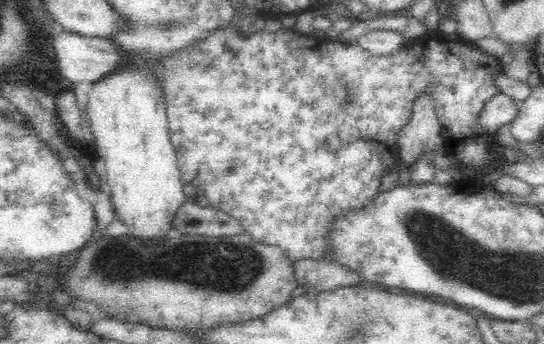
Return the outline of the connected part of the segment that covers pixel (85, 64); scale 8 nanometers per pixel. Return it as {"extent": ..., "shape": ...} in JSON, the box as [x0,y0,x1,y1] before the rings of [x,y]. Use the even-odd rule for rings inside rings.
{"extent":[48,17,515,262],"shape":[[[237,17],[237,18],[236,18],[236,19],[233,19],[233,18],[232,18],[232,19],[229,19],[229,21],[227,21],[227,23],[221,23],[221,25],[219,25],[219,27],[215,27],[215,28],[214,28],[214,29],[213,29],[213,31],[207,31],[207,32],[206,32],[206,33],[205,33],[205,35],[203,35],[203,36],[198,36],[198,37],[197,37],[197,39],[193,39],[193,43],[189,43],[189,44],[186,44],[186,45],[185,45],[185,47],[179,47],[179,48],[174,48],[174,49],[173,49],[173,51],[155,51],[155,52],[151,52],[151,51],[138,51],[138,49],[132,49],[132,47],[124,47],[124,43],[119,43],[119,42],[118,42],[118,41],[116,41],[116,40],[115,40],[115,39],[109,39],[109,38],[102,38],[102,37],[87,37],[87,36],[86,36],[86,35],[79,35],[79,34],[78,34],[78,33],[77,33],[77,32],[76,32],[76,31],[69,31],[69,30],[68,30],[68,29],[65,29],[65,28],[64,28],[64,29],[61,29],[61,27],[59,27],[59,29],[57,29],[57,31],[55,31],[55,35],[53,35],[53,40],[51,40],[51,41],[48,41],[48,47],[49,47],[49,48],[50,48],[50,50],[49,50],[49,51],[48,51],[48,52],[49,52],[49,56],[51,56],[51,60],[53,60],[53,66],[52,66],[52,70],[54,70],[54,71],[55,71],[55,72],[56,72],[56,74],[58,74],[58,75],[63,75],[63,77],[65,77],[65,80],[66,80],[66,81],[67,81],[67,83],[68,83],[68,84],[77,84],[77,83],[83,83],[83,82],[87,82],[87,83],[94,83],[94,84],[97,84],[97,83],[99,83],[99,82],[105,82],[105,79],[109,79],[109,77],[111,77],[111,75],[121,75],[121,72],[122,72],[122,71],[123,71],[123,70],[125,70],[125,71],[129,71],[129,70],[139,70],[139,72],[141,72],[141,73],[142,73],[142,75],[146,75],[146,79],[150,79],[150,82],[153,82],[153,87],[154,87],[154,89],[157,89],[157,93],[159,93],[159,94],[161,94],[161,101],[162,101],[162,105],[163,105],[163,106],[165,106],[165,111],[166,111],[166,116],[167,116],[167,119],[168,119],[168,132],[169,132],[169,135],[168,135],[168,136],[169,136],[169,137],[170,137],[170,142],[171,142],[171,143],[172,143],[172,146],[173,146],[173,149],[174,149],[174,150],[175,150],[175,155],[176,155],[176,156],[177,156],[177,161],[178,161],[178,166],[179,166],[179,169],[180,169],[180,170],[181,170],[181,173],[180,173],[180,176],[181,176],[181,177],[182,177],[182,180],[183,180],[183,181],[184,181],[184,183],[185,183],[185,184],[190,184],[190,185],[192,185],[192,186],[193,186],[193,187],[195,187],[195,188],[196,188],[196,193],[197,193],[197,195],[199,195],[199,196],[202,196],[202,195],[203,195],[203,197],[205,197],[205,199],[207,199],[207,201],[209,201],[209,205],[210,205],[210,206],[211,206],[211,207],[214,207],[214,208],[217,208],[217,209],[220,209],[220,210],[221,210],[221,211],[224,211],[224,212],[225,212],[225,213],[228,213],[228,214],[229,214],[229,215],[232,215],[232,216],[233,216],[233,217],[234,217],[234,218],[235,218],[235,219],[236,219],[236,220],[237,220],[237,221],[238,221],[238,222],[239,222],[239,223],[240,223],[240,224],[241,224],[241,227],[242,227],[242,231],[245,231],[245,232],[247,232],[247,233],[248,233],[248,234],[249,234],[249,235],[250,235],[250,236],[251,236],[251,237],[252,237],[252,238],[253,238],[253,239],[254,239],[254,240],[255,240],[255,241],[258,241],[258,242],[261,242],[261,243],[264,243],[264,244],[267,244],[267,245],[272,245],[272,246],[277,246],[277,247],[280,247],[280,248],[281,248],[281,249],[282,249],[282,250],[283,250],[283,253],[284,253],[284,254],[285,254],[285,257],[288,257],[288,258],[289,258],[289,259],[292,259],[292,260],[293,260],[293,261],[294,261],[294,262],[301,262],[301,261],[313,261],[313,262],[333,262],[333,261],[338,261],[338,259],[336,259],[336,255],[337,255],[337,254],[339,254],[339,251],[336,251],[336,246],[335,246],[335,242],[331,242],[331,241],[333,241],[333,239],[332,239],[332,238],[331,238],[331,234],[329,234],[329,233],[333,233],[333,231],[335,231],[335,225],[336,225],[336,223],[337,223],[337,221],[340,221],[340,219],[341,219],[341,218],[347,218],[347,217],[348,217],[348,215],[349,215],[349,214],[357,214],[357,213],[360,213],[360,211],[361,211],[361,210],[367,210],[367,209],[369,209],[369,207],[371,207],[371,206],[372,206],[372,205],[373,205],[373,203],[375,203],[375,202],[376,202],[376,201],[377,201],[377,199],[379,199],[379,197],[380,197],[380,193],[381,193],[381,192],[383,192],[383,191],[381,191],[381,181],[383,181],[383,177],[385,177],[385,175],[389,175],[389,173],[391,173],[391,172],[392,172],[392,171],[393,171],[393,170],[397,170],[397,167],[399,167],[399,164],[400,164],[400,163],[401,163],[401,162],[403,162],[403,161],[402,161],[402,159],[401,159],[401,158],[400,158],[400,155],[399,155],[399,152],[400,152],[400,145],[399,145],[399,138],[400,138],[400,131],[401,131],[401,130],[402,130],[402,129],[403,129],[403,128],[404,128],[404,127],[405,127],[405,125],[407,125],[407,123],[409,123],[409,121],[411,121],[411,118],[412,118],[412,117],[413,117],[413,114],[414,114],[414,107],[415,107],[415,102],[416,102],[416,101],[417,101],[417,99],[419,99],[419,97],[421,97],[421,95],[425,95],[425,93],[427,93],[427,95],[429,95],[429,97],[431,97],[431,99],[433,99],[433,107],[435,107],[435,109],[433,109],[433,112],[435,112],[435,118],[437,118],[437,124],[439,124],[439,128],[441,128],[441,135],[442,135],[442,138],[443,138],[443,144],[442,144],[442,149],[444,149],[444,150],[443,150],[443,152],[444,152],[444,153],[445,153],[445,155],[447,155],[447,157],[449,157],[449,158],[451,158],[451,161],[453,161],[453,163],[455,163],[455,167],[462,167],[462,169],[466,169],[466,171],[470,171],[470,173],[472,173],[472,175],[473,175],[473,176],[474,176],[474,180],[475,180],[475,179],[477,179],[477,178],[478,178],[478,177],[479,177],[479,175],[480,175],[480,173],[482,173],[482,175],[487,175],[487,173],[491,173],[491,171],[501,171],[501,170],[503,170],[503,169],[507,169],[507,167],[508,167],[508,165],[509,165],[509,164],[515,164],[515,162],[514,162],[514,163],[508,163],[508,160],[507,160],[507,159],[504,159],[504,149],[505,149],[505,148],[507,148],[507,147],[504,147],[504,146],[502,146],[502,145],[500,145],[500,144],[499,144],[499,141],[498,141],[498,140],[497,140],[497,139],[493,139],[493,137],[491,137],[491,134],[496,134],[496,132],[495,132],[495,131],[488,131],[488,130],[487,130],[487,128],[485,128],[485,127],[484,127],[484,126],[483,126],[483,123],[480,123],[480,119],[481,119],[481,118],[483,118],[483,115],[484,115],[484,109],[485,109],[485,106],[487,106],[487,103],[488,103],[488,101],[489,101],[489,100],[490,100],[490,99],[491,99],[491,98],[495,98],[495,97],[496,97],[496,95],[497,95],[497,94],[500,94],[500,93],[501,93],[501,92],[502,92],[502,91],[501,91],[501,90],[500,90],[500,83],[501,83],[501,79],[503,79],[503,78],[504,78],[504,77],[507,77],[507,74],[505,74],[505,71],[504,71],[504,70],[503,70],[503,68],[504,68],[504,67],[505,67],[505,66],[503,66],[503,65],[501,65],[501,58],[499,58],[499,57],[497,57],[497,56],[495,56],[495,55],[491,55],[491,54],[490,54],[490,53],[489,53],[489,52],[487,52],[487,51],[485,51],[485,50],[484,50],[484,48],[483,48],[483,47],[479,47],[479,46],[478,46],[478,45],[476,45],[476,44],[475,44],[475,42],[473,42],[473,41],[471,41],[471,40],[470,40],[470,39],[467,39],[467,38],[466,38],[466,37],[465,37],[465,36],[463,36],[463,35],[461,35],[461,34],[460,34],[460,33],[456,33],[456,32],[455,32],[455,33],[453,33],[453,34],[446,34],[446,33],[440,33],[440,32],[438,32],[438,31],[437,31],[437,30],[436,30],[436,32],[430,32],[430,31],[429,31],[429,32],[427,32],[427,33],[424,33],[424,34],[422,34],[422,35],[419,35],[419,37],[413,37],[413,39],[411,39],[411,40],[405,40],[405,41],[404,41],[404,43],[401,43],[401,44],[399,44],[399,45],[398,45],[398,47],[395,47],[395,48],[394,48],[394,49],[393,49],[393,51],[389,51],[389,52],[375,52],[375,51],[367,51],[367,50],[366,50],[366,49],[365,49],[365,48],[362,48],[362,47],[361,47],[361,46],[360,46],[360,45],[359,45],[359,44],[355,44],[355,45],[353,45],[353,44],[347,44],[347,43],[346,43],[346,42],[343,42],[343,41],[341,41],[341,40],[340,40],[340,39],[339,39],[339,38],[335,38],[335,39],[334,39],[334,40],[330,40],[330,39],[329,39],[329,38],[326,38],[326,36],[325,36],[325,35],[323,35],[323,34],[318,34],[318,35],[313,35],[313,34],[310,34],[310,33],[308,33],[308,34],[301,34],[301,33],[300,33],[300,32],[297,32],[297,31],[293,31],[293,29],[292,29],[292,28],[287,28],[287,27],[285,27],[285,26],[283,26],[283,25],[282,25],[282,26],[281,26],[281,27],[277,27],[277,28],[274,28],[274,29],[268,29],[268,28],[265,28],[265,27],[263,27],[263,28],[262,28],[262,29],[259,29],[259,31],[255,31],[255,33],[249,33],[249,35],[243,35],[243,33],[242,33],[242,32],[241,32],[241,27],[239,27],[239,20],[240,20],[240,18],[239,18],[239,17]]]}

